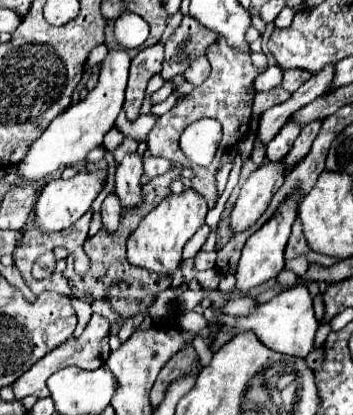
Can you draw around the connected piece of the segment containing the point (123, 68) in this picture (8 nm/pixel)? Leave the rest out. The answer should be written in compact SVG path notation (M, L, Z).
M109 51L109 55L103 61L99 83L89 95L65 109L59 117L55 117L49 127L43 131L43 135L33 141L25 153L25 157L17 163L17 175L25 183L43 181L47 177L57 175L57 171L85 163L85 157L91 149L99 147L103 143L103 137L113 127L125 97L125 85L127 85L127 71L129 71L129 57L125 51Z

